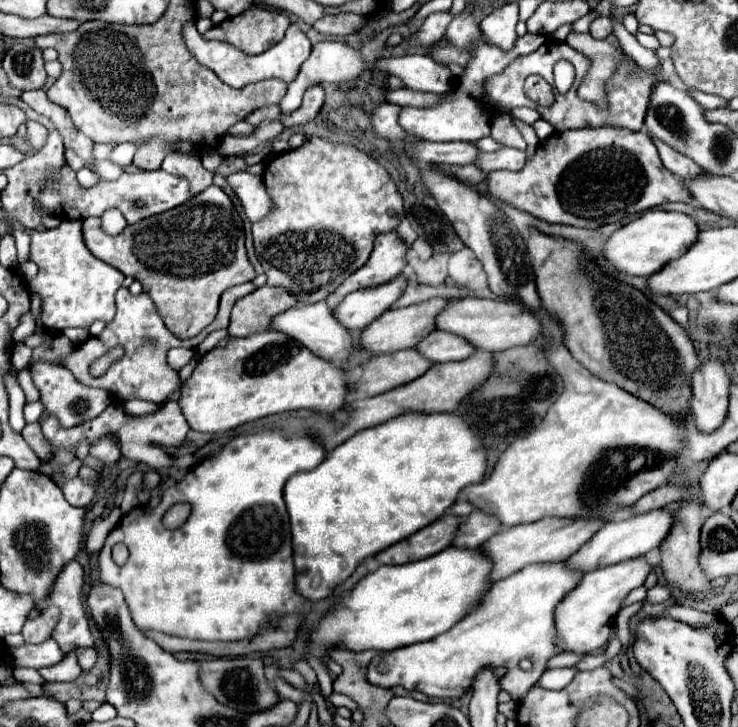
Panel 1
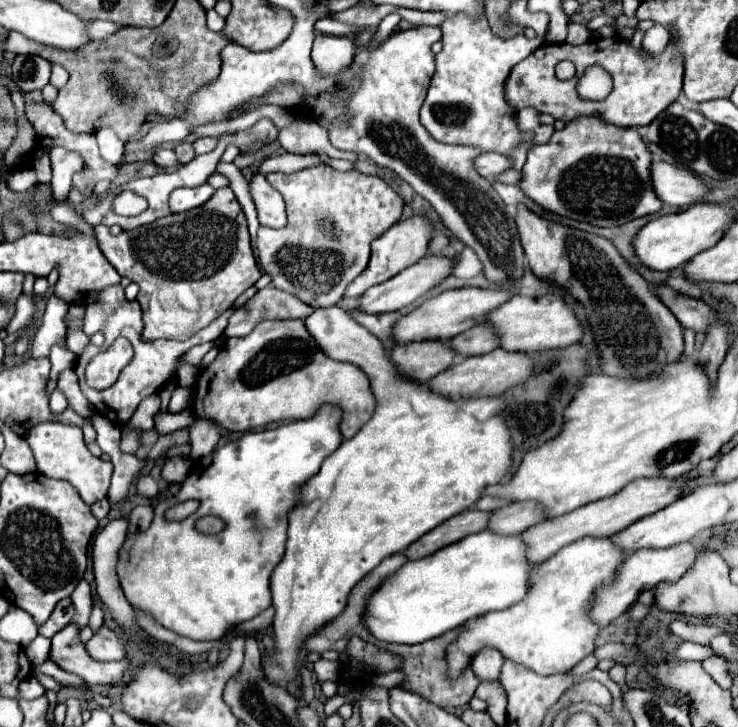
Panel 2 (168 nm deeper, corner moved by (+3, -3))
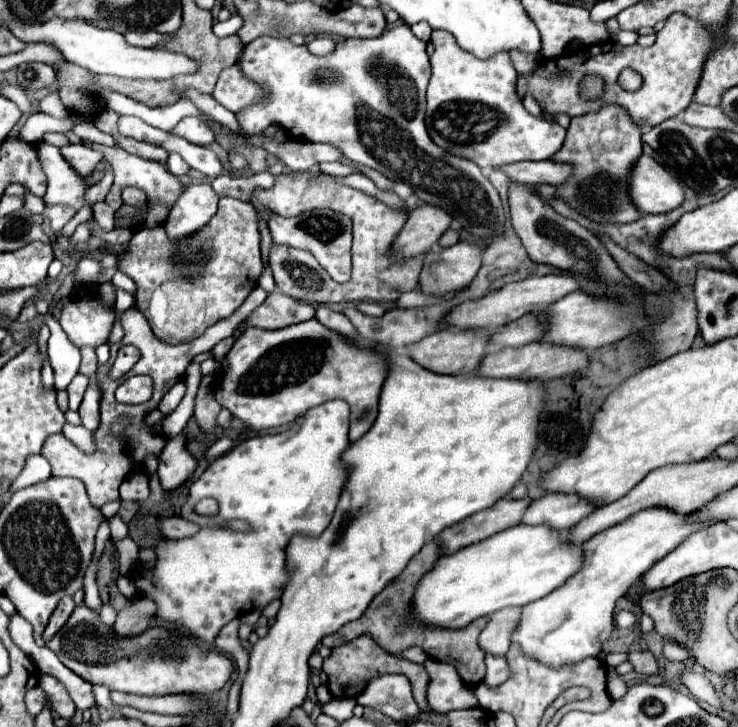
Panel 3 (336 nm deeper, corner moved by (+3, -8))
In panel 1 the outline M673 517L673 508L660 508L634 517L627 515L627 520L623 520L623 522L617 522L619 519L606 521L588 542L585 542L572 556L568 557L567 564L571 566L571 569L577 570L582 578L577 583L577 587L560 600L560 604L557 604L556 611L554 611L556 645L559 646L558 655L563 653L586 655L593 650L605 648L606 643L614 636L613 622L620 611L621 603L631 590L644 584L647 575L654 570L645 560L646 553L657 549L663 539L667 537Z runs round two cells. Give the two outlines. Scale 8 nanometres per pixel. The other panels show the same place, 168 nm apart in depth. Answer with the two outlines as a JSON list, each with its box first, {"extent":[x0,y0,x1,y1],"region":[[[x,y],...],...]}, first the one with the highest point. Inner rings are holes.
[{"extent":[567,508,673,575],"region":[[[660,508],[634,517],[627,515],[627,520],[623,522],[617,522],[619,519],[606,521],[588,542],[568,557],[567,564],[571,566],[571,569],[584,575],[587,572],[593,572],[594,569],[603,568],[605,565],[645,557],[646,553],[657,549],[667,537],[673,517],[673,508]]]},{"extent":[554,557,654,655],"region":[[[639,557],[605,565],[603,568],[582,575],[577,587],[560,600],[560,604],[557,604],[554,611],[556,645],[559,646],[557,654],[586,655],[593,650],[605,648],[606,643],[614,636],[613,622],[620,611],[621,603],[631,590],[645,583],[647,575],[653,570],[654,568],[646,562],[645,557]]]}]

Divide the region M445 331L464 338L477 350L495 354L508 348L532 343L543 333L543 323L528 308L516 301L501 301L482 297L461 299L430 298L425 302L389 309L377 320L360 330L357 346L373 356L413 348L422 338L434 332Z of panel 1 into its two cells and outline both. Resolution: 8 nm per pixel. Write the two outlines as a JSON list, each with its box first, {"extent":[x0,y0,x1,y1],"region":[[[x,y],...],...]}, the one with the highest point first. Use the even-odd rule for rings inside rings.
[{"extent":[434,297,543,354],"region":[[[482,297],[450,299],[435,316],[434,330],[464,338],[477,350],[495,354],[508,348],[532,343],[543,333],[543,323],[528,308],[516,301],[501,301]]]},{"extent":[356,298,447,356],"region":[[[430,298],[425,302],[407,306],[407,308],[389,309],[381,314],[377,320],[373,320],[371,324],[360,330],[360,337],[358,337],[356,344],[358,348],[371,352],[373,356],[413,348],[422,338],[434,332],[435,316],[441,309],[445,308],[447,303],[446,299]]]}]

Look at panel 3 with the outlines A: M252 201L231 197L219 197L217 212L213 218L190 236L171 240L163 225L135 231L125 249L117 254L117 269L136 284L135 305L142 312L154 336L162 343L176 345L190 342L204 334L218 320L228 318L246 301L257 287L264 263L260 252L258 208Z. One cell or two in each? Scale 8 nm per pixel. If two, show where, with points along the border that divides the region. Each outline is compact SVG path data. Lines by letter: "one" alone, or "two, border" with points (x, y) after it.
A: one

